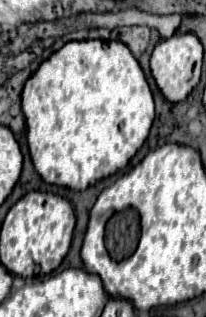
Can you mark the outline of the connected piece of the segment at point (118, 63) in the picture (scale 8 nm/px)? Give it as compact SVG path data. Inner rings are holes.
M84 40L84 42L68 42L64 44L58 52L54 52L48 60L44 60L40 64L40 68L32 74L32 78L28 78L28 82L24 84L22 90L22 110L26 116L26 126L28 126L28 148L30 148L30 156L34 162L36 172L44 178L44 182L48 184L56 184L56 186L66 186L72 190L86 190L88 186L96 184L98 180L126 168L126 164L130 162L130 158L140 150L140 146L144 144L144 140L150 134L152 122L154 122L154 98L150 92L150 86L146 82L146 76L138 64L138 60L134 58L134 54L128 50L128 46L124 46L122 42L102 42L102 40Z

